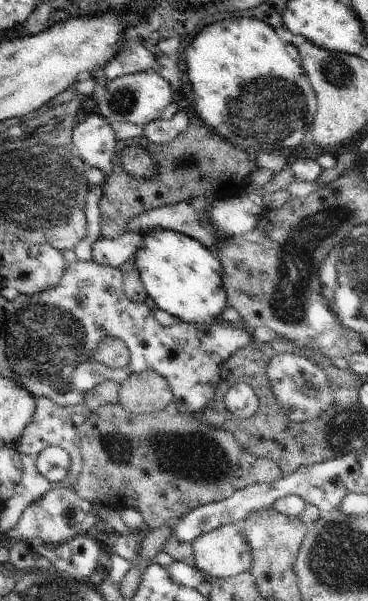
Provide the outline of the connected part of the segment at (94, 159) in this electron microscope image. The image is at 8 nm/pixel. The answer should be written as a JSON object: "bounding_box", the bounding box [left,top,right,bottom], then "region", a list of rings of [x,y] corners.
{"bounding_box":[71,114,116,176],"region":[[[92,114],[73,129],[71,148],[84,164],[99,167],[109,176],[116,142],[111,123],[104,116]]]}

